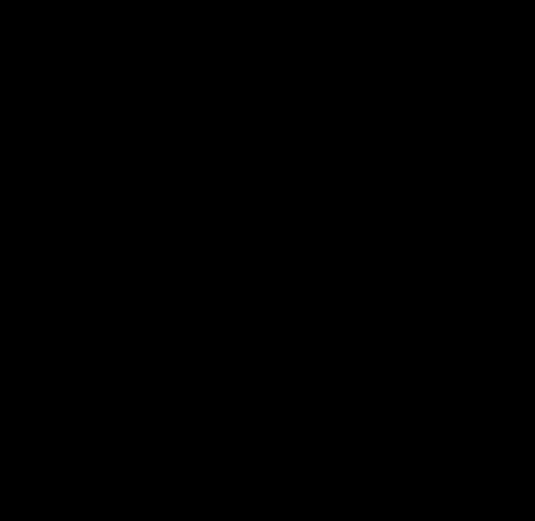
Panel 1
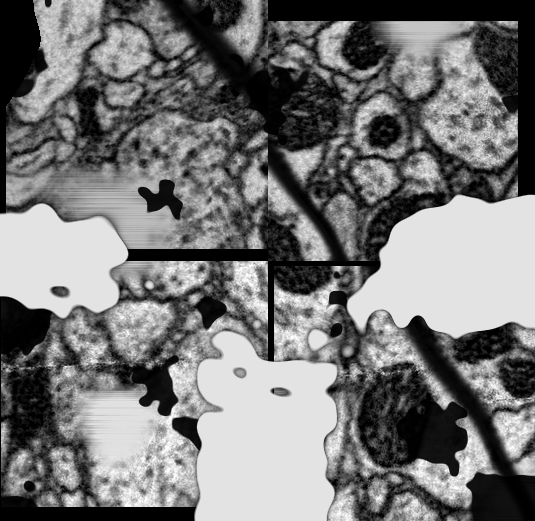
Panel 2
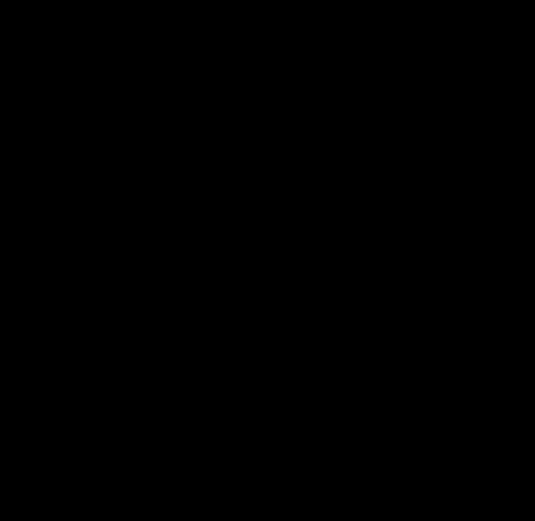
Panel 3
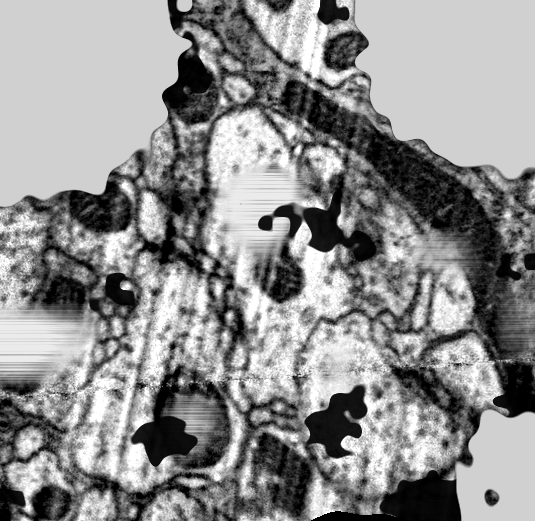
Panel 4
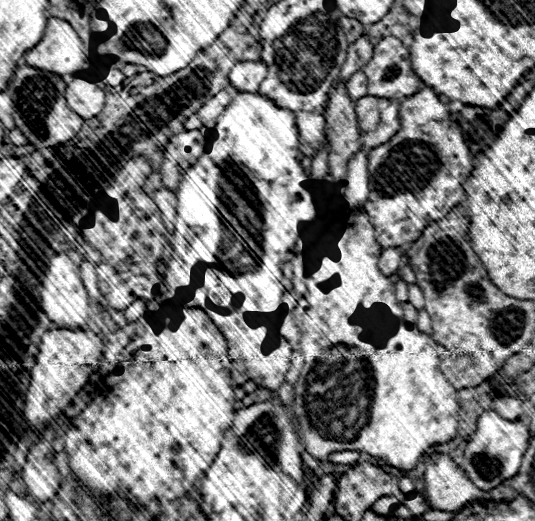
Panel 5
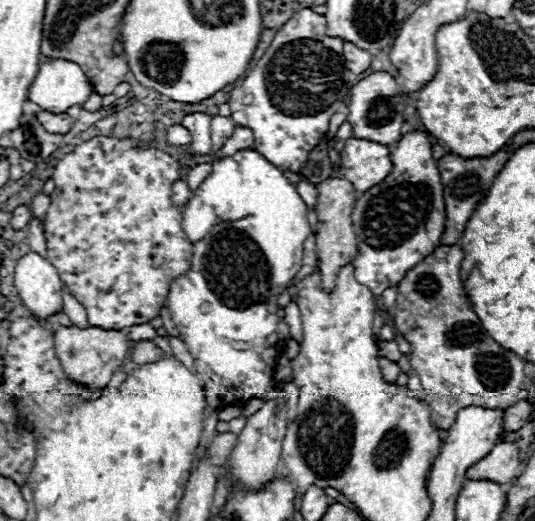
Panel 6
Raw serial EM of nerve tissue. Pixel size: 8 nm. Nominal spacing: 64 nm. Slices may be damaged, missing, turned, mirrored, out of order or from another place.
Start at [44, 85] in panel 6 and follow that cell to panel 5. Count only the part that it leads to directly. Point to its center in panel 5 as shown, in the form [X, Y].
[61, 52]

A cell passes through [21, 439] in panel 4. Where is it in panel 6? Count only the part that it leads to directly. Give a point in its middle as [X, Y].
[500, 466]

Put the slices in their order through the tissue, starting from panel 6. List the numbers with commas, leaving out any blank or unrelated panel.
6, 2, 5, 4

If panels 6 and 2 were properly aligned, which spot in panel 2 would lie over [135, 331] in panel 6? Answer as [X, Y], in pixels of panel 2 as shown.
[193, 297]

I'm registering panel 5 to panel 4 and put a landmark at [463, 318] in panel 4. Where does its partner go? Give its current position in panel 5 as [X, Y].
[57, 319]

